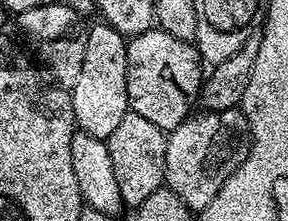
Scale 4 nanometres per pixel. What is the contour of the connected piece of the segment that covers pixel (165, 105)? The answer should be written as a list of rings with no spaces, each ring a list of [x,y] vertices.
[[[155,27],[129,38],[126,54],[131,113],[144,115],[148,123],[156,123],[156,127],[163,131],[175,129],[181,121],[191,116],[204,80],[204,62],[198,55],[197,44],[176,39],[176,35],[168,35],[161,27]]]

